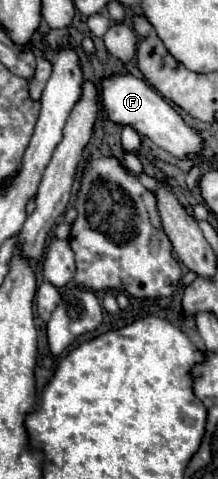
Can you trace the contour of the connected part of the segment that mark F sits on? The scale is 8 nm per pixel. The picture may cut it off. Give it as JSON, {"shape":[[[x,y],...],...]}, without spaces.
{"shape":[[[122,72],[122,74],[112,74],[108,78],[102,78],[100,84],[102,84],[100,88],[102,106],[114,124],[134,128],[138,134],[148,136],[154,144],[168,150],[176,158],[192,158],[202,152],[200,134],[188,124],[184,124],[180,114],[144,80],[132,76],[130,72]]]}

